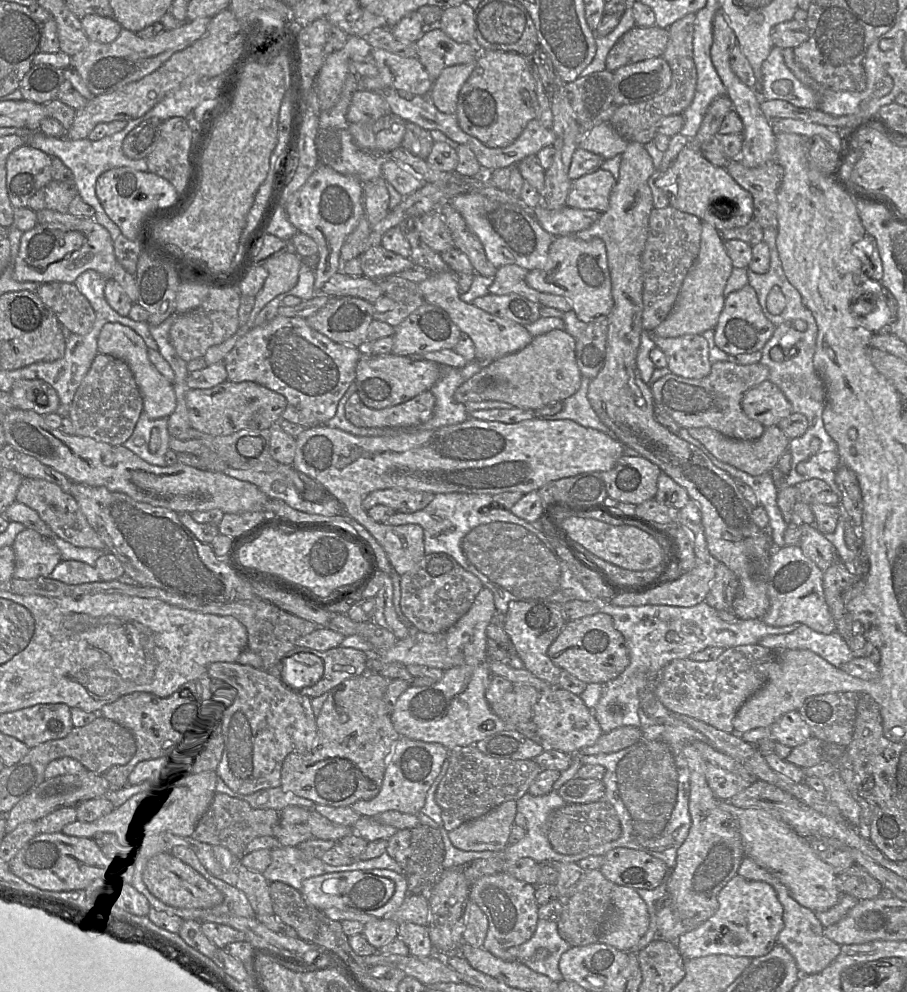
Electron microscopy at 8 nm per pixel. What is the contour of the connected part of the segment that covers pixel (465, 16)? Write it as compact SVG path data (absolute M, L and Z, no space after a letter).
M465 2L448 7L443 10L438 27L458 43L474 43L475 10Z

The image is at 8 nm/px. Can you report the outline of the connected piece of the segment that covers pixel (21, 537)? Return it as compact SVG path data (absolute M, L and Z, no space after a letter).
M24 528L17 534L12 544L15 554L14 578L34 579L51 574L62 560L59 549L51 539L30 528Z

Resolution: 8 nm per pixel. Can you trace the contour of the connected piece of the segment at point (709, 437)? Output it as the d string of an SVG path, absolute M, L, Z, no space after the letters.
M778 426L765 428L764 433L757 440L729 438L708 427L689 428L688 433L703 444L718 460L753 476L771 473L776 468L780 457L788 450L790 441Z

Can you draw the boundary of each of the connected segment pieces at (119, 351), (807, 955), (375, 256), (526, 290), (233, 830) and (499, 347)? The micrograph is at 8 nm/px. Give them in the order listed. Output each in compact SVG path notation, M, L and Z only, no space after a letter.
M106 323L98 337L98 353L111 355L128 364L142 396L143 411L149 418L168 418L173 413L176 407L174 386L151 363L146 343L133 329L121 323Z
M745 855L738 867L737 874L748 880L766 882L776 892L783 907L783 928L777 936L776 943L783 946L791 954L801 975L820 973L839 955L841 946L824 935L824 927L817 919L815 912L794 900L787 887L772 873Z
M372 244L360 256L363 276L368 278L387 278L415 267L410 258L404 258L386 250L380 244Z
M516 264L501 266L489 287L489 293L494 295L518 294L532 302L539 303L540 292L526 283L528 270Z
M216 792L208 810L197 823L191 836L203 843L223 846L242 858L246 855L247 845L253 839L260 836L273 836L274 827L279 821L280 814L274 809L255 809L245 800Z
M452 271L430 273L429 277L418 285L424 303L442 308L459 330L470 337L475 345L476 360L482 365L487 365L506 355L522 350L534 338L524 326L517 322L494 316L473 304L462 301L460 299L457 276Z

